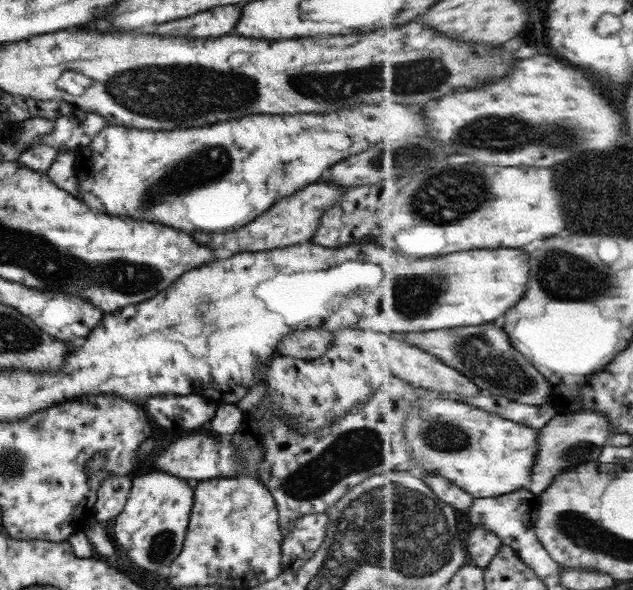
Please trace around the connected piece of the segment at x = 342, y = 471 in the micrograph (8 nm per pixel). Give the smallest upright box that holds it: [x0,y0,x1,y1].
[233,382,416,536]

